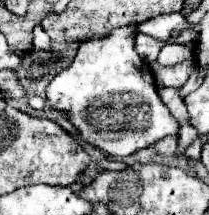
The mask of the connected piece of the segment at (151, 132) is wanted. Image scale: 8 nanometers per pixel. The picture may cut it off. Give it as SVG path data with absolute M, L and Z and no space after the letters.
M128 25L114 29L102 39L80 43L72 65L62 69L46 89L50 105L66 113L86 143L118 157L180 131L180 123L156 93L156 81L150 77L148 65L134 49L135 37L135 26Z

